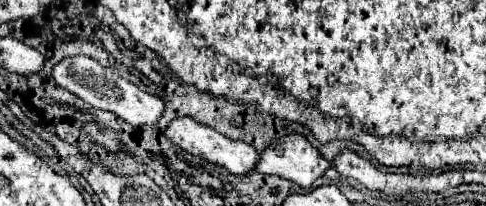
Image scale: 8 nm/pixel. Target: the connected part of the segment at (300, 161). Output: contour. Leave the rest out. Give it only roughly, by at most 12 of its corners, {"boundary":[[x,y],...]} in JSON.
{"boundary":[[300,133],[258,153],[256,171],[310,187],[330,167]]}

